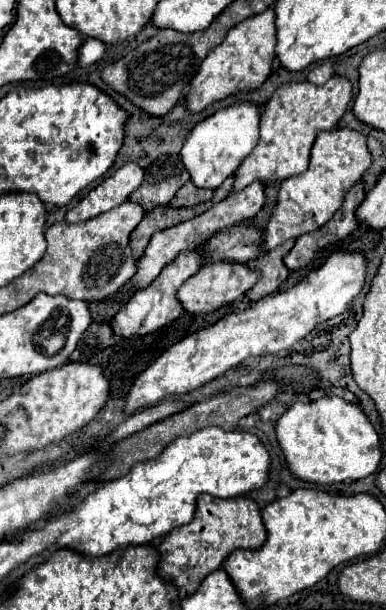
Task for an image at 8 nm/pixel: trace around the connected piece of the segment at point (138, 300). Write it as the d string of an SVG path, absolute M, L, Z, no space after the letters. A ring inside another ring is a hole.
M200 247L198 249L192 249L192 251L184 251L180 253L172 263L168 263L162 273L146 287L146 289L138 289L134 291L134 295L128 299L128 303L116 313L114 321L112 321L112 329L116 335L122 335L122 337L132 337L132 335L146 335L146 333L152 333L168 323L172 323L174 319L178 319L184 309L176 297L176 291L180 289L180 285L192 277L198 269L200 269Z

